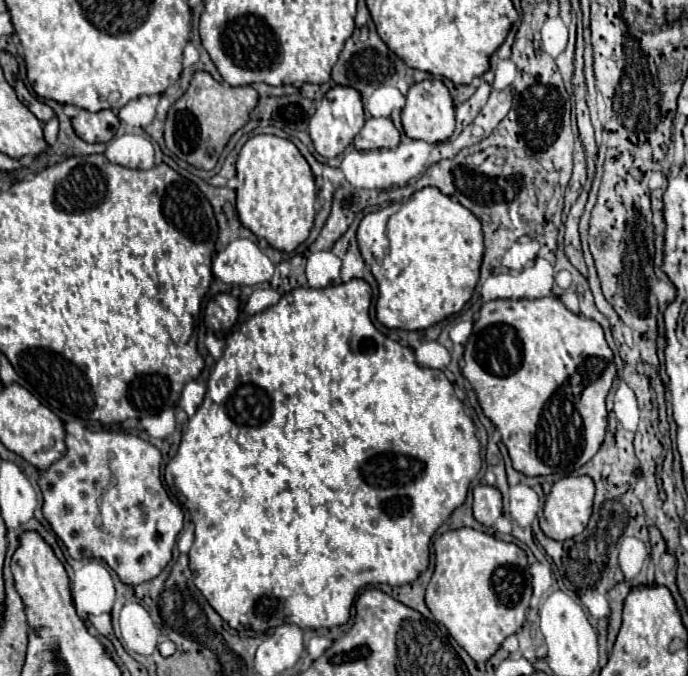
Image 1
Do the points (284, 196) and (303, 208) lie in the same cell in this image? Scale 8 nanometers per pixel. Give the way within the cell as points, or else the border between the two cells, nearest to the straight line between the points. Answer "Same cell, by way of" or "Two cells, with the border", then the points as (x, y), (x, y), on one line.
Same cell, by way of (294, 204)

